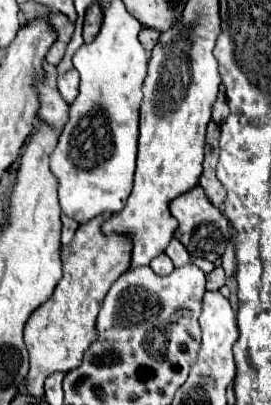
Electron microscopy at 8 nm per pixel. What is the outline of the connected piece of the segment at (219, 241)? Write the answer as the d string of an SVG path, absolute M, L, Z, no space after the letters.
M195 186L193 190L177 196L171 202L171 214L179 222L175 238L187 248L187 252L191 256L199 256L199 258L205 258L205 260L211 260L211 262L221 258L225 244L231 238L231 226L229 226L229 220L209 202L209 198L205 196L201 186Z

